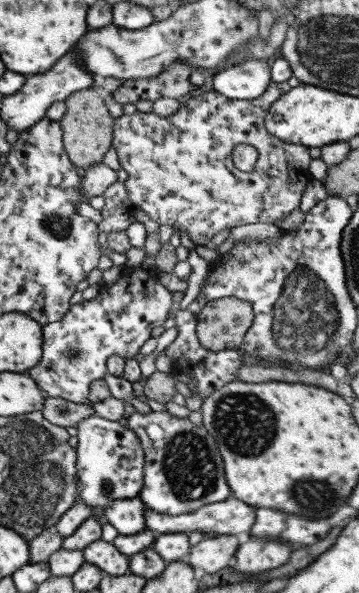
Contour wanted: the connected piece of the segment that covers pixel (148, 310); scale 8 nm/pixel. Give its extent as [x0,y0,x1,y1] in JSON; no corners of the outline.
[25,268,172,406]

